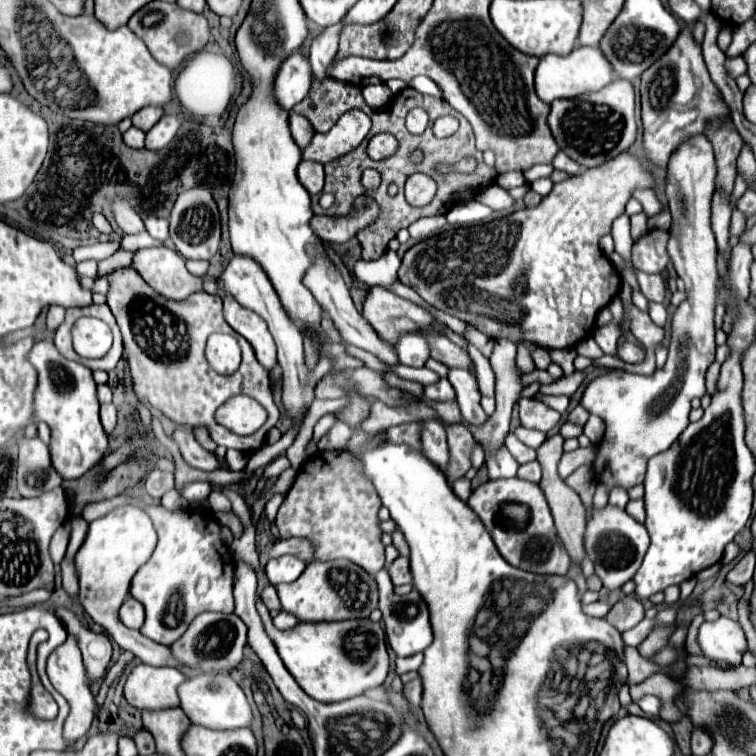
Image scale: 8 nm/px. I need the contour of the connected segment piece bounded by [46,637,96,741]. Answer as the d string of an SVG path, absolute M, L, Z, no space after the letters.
M68 637L68 641L64 645L60 645L50 657L48 657L48 677L50 677L50 683L54 685L54 689L70 703L70 715L64 723L64 737L70 739L70 741L78 741L82 735L88 733L92 721L94 721L94 709L96 709L96 703L94 703L94 695L90 691L90 685L88 685L88 675L86 675L86 669L84 669L84 663L82 663L82 655L80 655L80 649L76 647L76 639Z

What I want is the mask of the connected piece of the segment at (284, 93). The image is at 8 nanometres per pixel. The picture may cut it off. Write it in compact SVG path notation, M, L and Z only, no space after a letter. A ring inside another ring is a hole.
M294 53L278 69L272 95L284 111L292 111L292 107L308 95L310 85L312 77L310 77L308 57L304 57L302 53Z

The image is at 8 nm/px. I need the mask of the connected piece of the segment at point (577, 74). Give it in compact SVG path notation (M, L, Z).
M576 47L568 55L550 53L540 59L540 65L536 69L536 93L542 101L552 103L554 99L560 97L572 99L582 93L600 91L614 79L616 79L614 67L598 47Z

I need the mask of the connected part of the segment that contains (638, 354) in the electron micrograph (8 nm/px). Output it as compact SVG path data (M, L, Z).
M624 341L618 345L618 357L626 363L638 363L644 359L644 351L638 343L632 343L632 341Z

